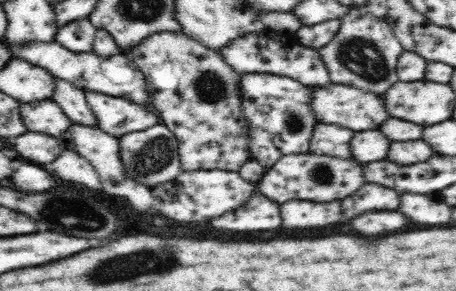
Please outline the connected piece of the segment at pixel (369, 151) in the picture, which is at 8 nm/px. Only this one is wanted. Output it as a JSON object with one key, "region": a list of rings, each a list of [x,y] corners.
{"region":[[[382,131],[355,132],[352,141],[350,141],[352,158],[362,164],[386,159],[390,143],[390,138],[386,137]]]}

